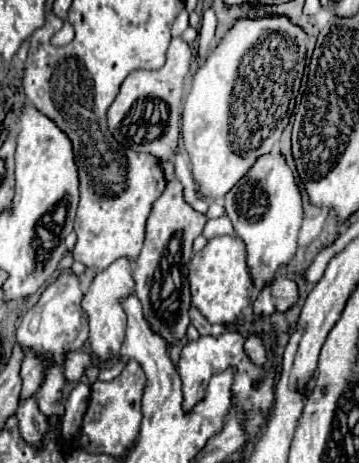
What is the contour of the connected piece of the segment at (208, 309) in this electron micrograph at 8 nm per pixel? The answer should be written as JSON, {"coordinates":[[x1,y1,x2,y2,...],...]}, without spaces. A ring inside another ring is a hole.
{"coordinates":[[222,235,206,243,188,265,188,281,192,293,192,305,210,321,210,323,232,323,244,307,250,305,254,281,246,265,246,245,238,237]]}

